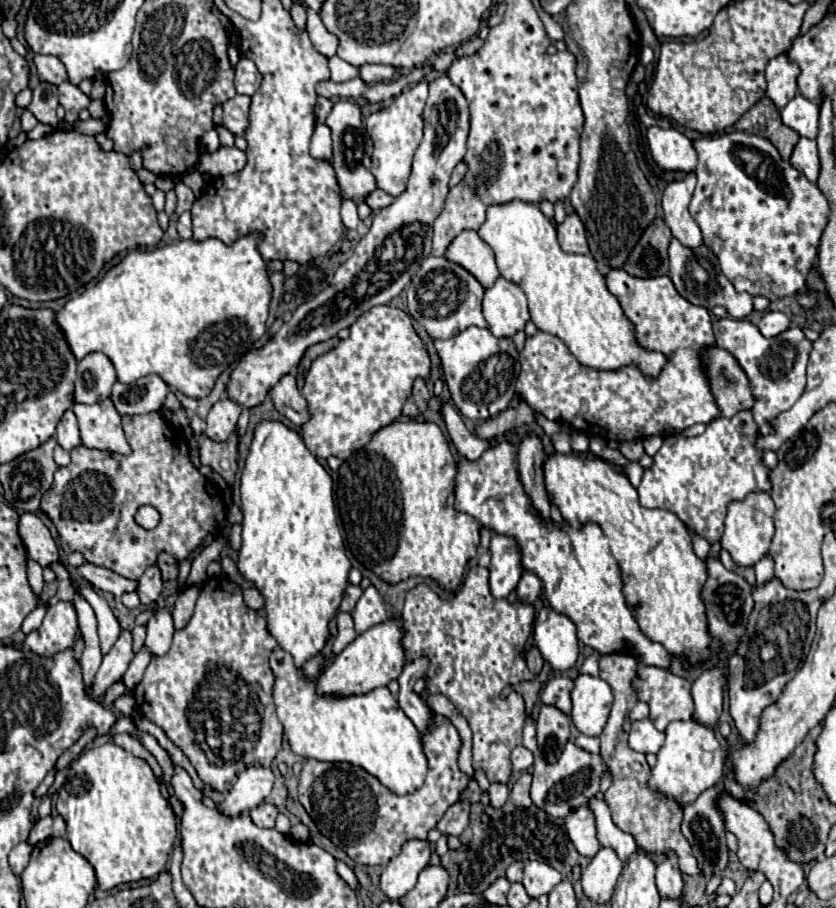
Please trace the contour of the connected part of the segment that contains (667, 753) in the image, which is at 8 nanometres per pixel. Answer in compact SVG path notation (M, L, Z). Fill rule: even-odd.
M693 719L669 723L665 735L667 739L657 753L657 763L651 767L647 783L651 789L657 789L659 795L685 807L693 803L705 789L721 783L725 771L725 755L719 747L719 741L715 739L715 733L709 727L695 723Z

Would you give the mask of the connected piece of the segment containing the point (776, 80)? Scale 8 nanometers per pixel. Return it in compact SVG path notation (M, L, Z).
M785 55L775 57L767 63L767 97L775 103L777 109L783 109L797 95L797 75L799 69Z

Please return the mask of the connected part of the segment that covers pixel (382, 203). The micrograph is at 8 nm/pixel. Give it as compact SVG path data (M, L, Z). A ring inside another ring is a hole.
M375 189L375 191L367 197L365 203L367 203L373 211L379 211L379 209L383 209L383 207L389 207L393 201L395 201L395 197L391 197L389 193L385 193L385 191L381 191L381 189Z

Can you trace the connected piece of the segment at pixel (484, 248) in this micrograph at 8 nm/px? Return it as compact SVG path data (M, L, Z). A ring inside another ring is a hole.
M475 231L457 235L453 245L449 245L449 253L445 253L445 257L473 273L483 287L491 287L501 275L495 265L493 249Z

